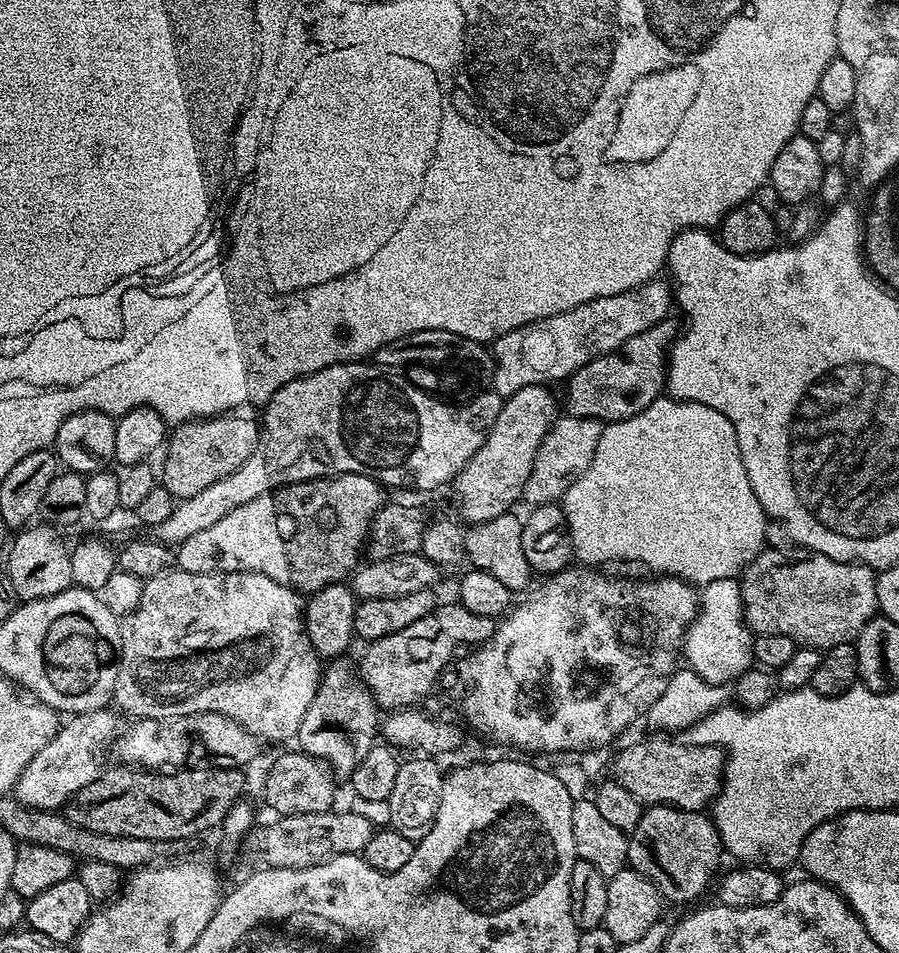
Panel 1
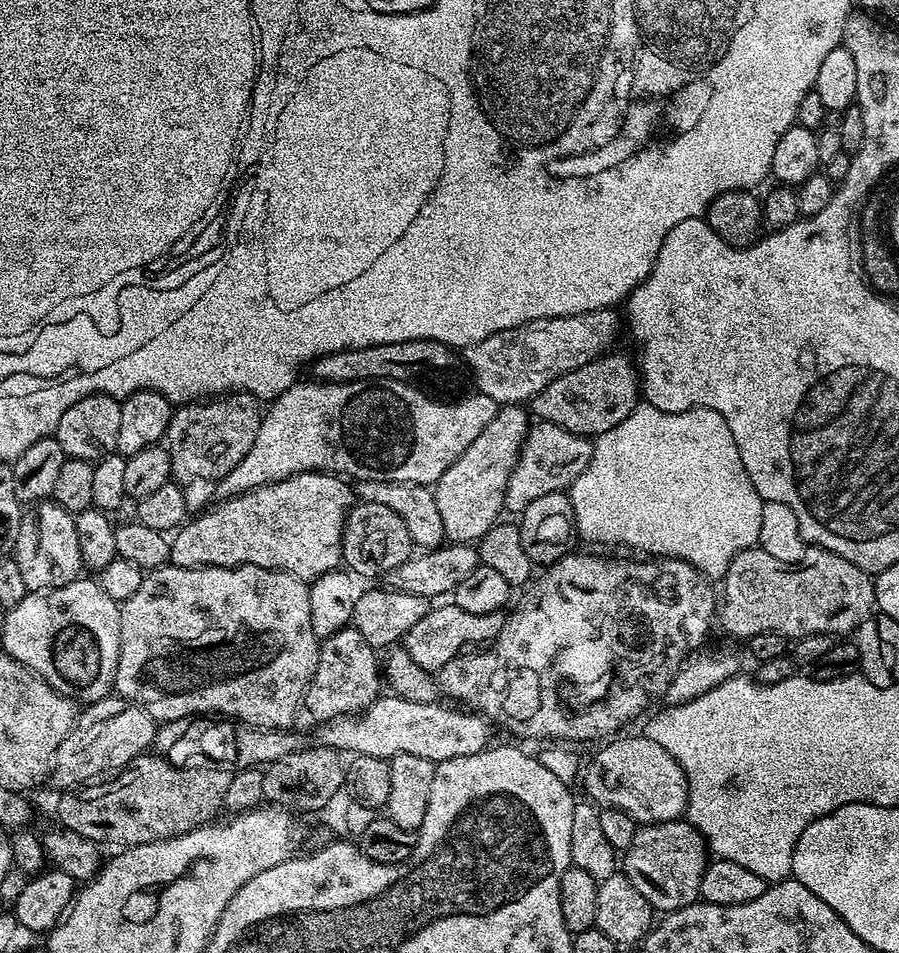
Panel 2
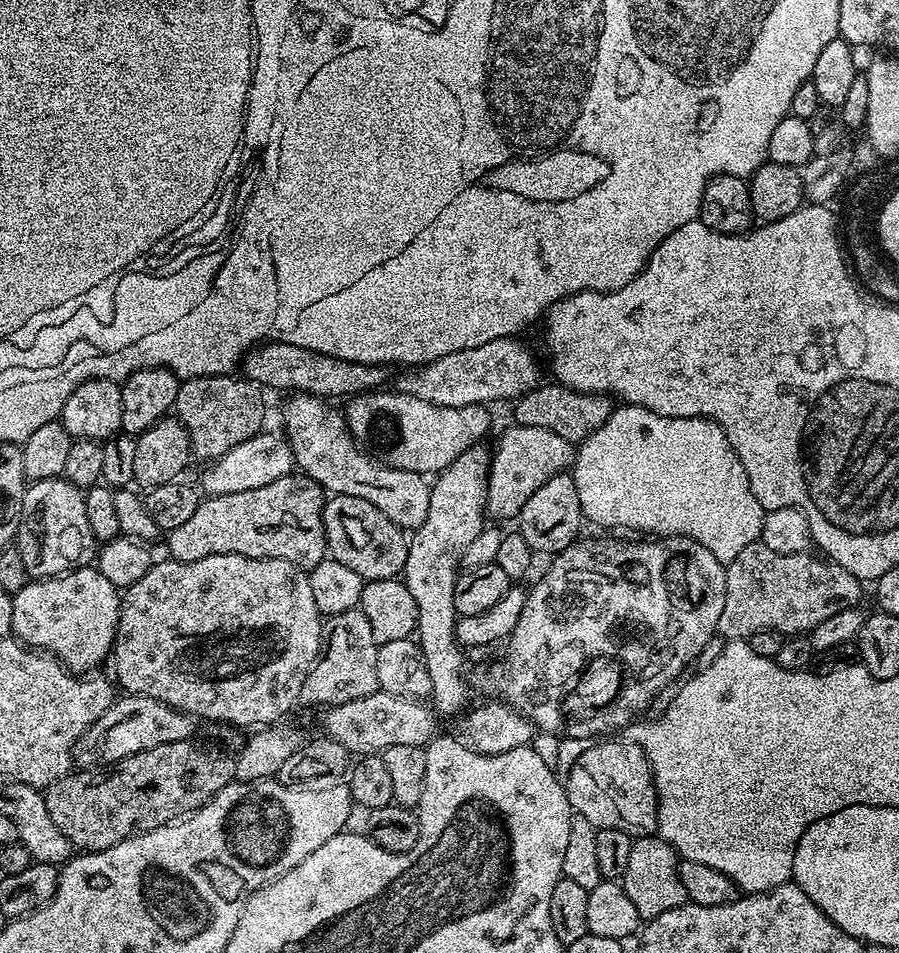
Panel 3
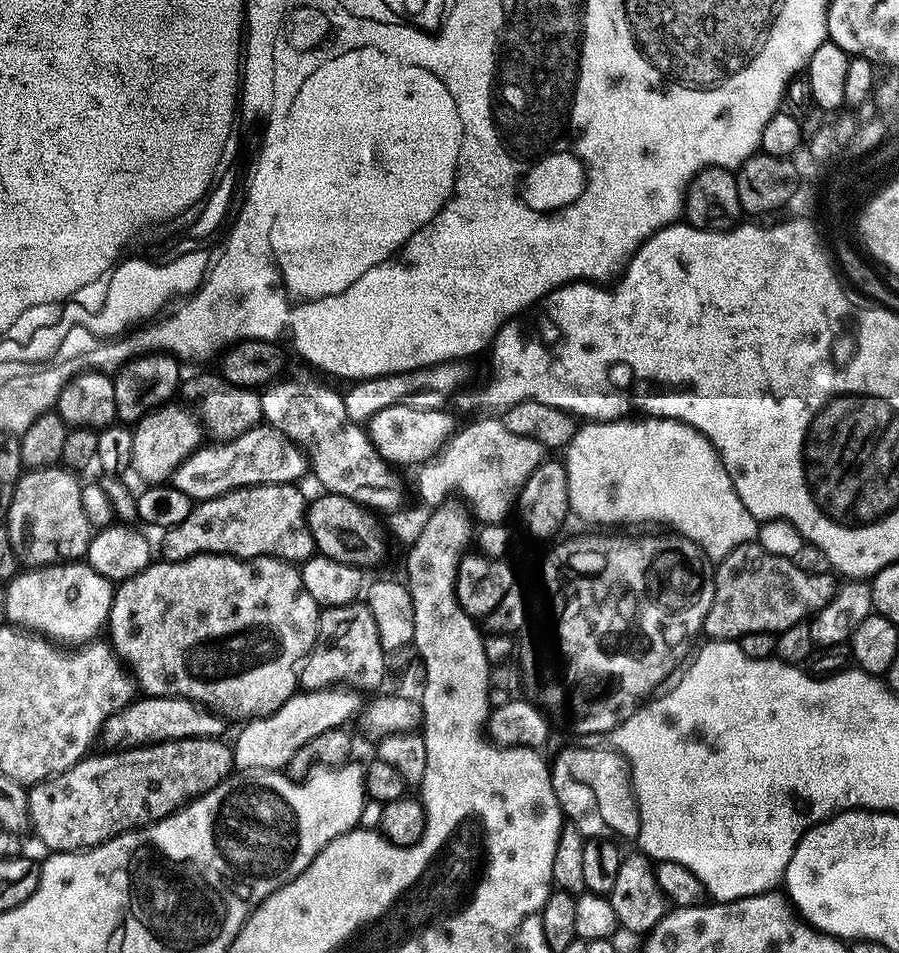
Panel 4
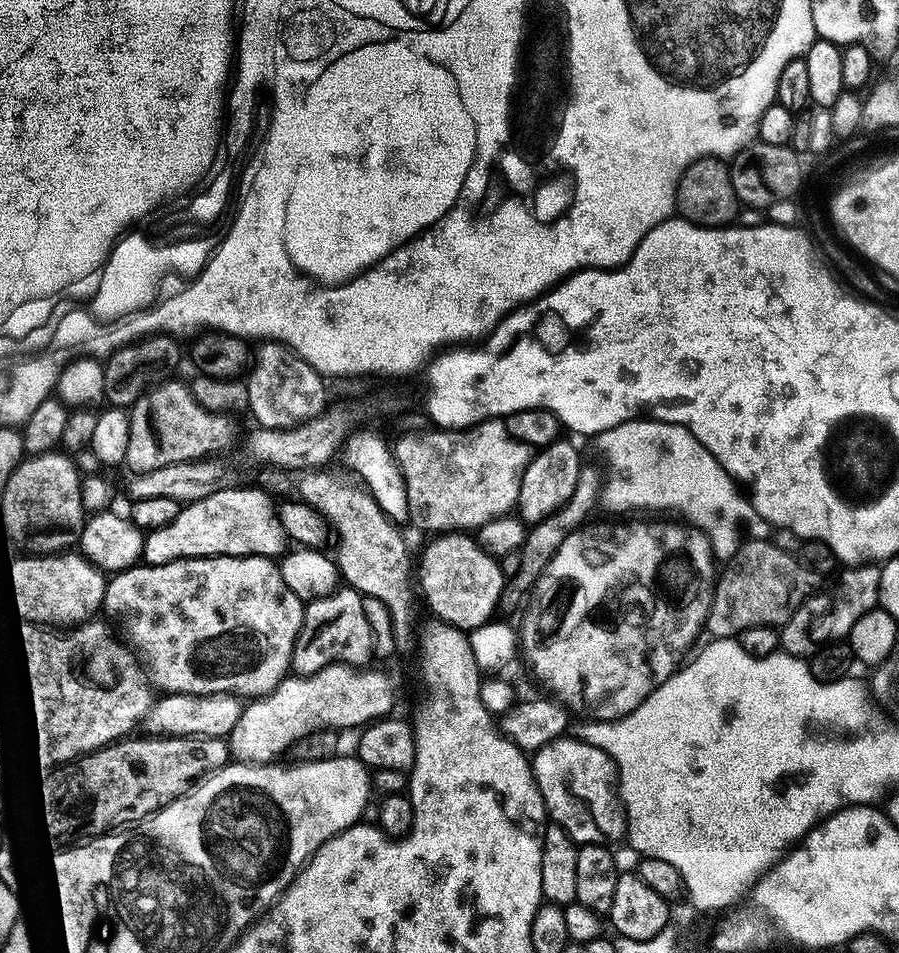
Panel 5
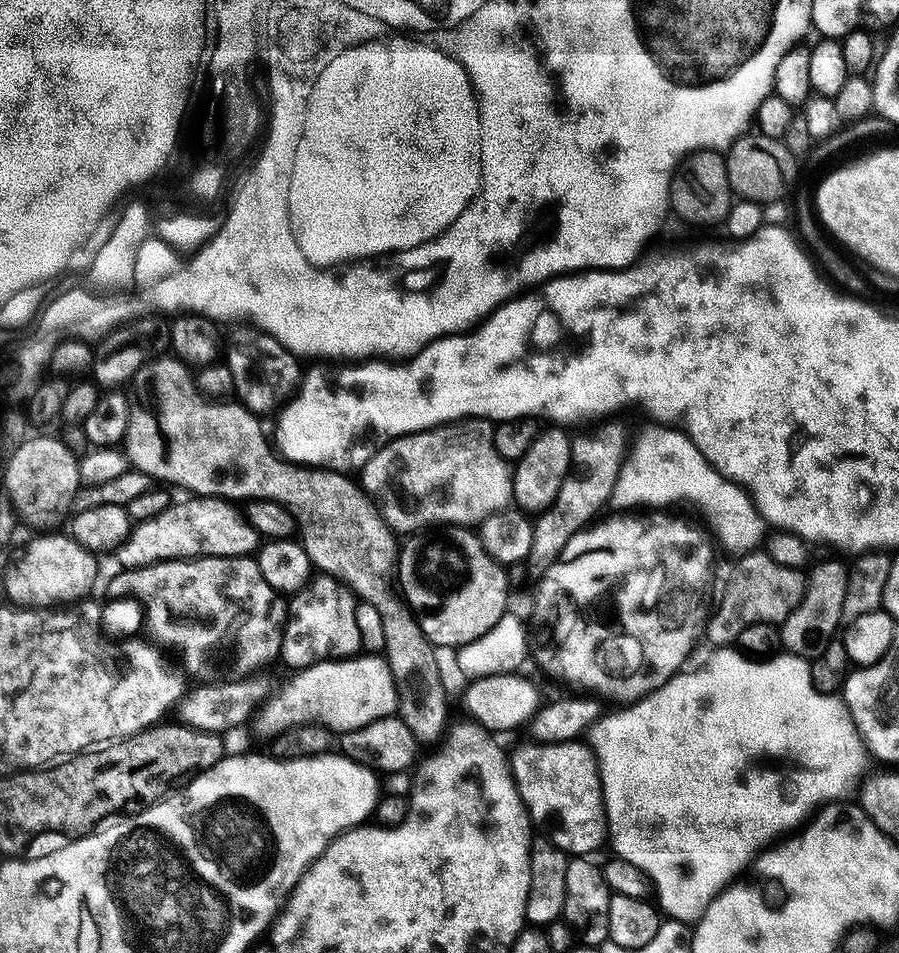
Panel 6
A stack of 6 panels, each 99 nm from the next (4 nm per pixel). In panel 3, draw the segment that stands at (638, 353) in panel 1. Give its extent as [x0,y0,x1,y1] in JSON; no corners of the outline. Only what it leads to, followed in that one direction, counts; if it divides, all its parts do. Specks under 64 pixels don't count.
[511,383,614,446]

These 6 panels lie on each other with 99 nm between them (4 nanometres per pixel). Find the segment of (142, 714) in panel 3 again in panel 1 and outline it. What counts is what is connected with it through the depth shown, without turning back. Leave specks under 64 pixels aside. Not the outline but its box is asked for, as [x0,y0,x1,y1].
[14,707,126,812]

